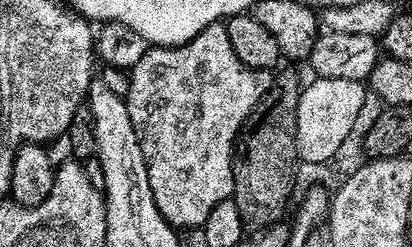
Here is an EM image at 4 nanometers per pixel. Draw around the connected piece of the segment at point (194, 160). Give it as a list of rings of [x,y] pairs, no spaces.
[[[223,22],[209,26],[196,40],[182,44],[179,48],[152,47],[145,54],[145,58],[141,58],[141,62],[137,62],[137,66],[130,69],[129,75],[131,89],[125,97],[127,109],[129,110],[129,118],[133,118],[133,126],[139,131],[139,141],[143,144],[145,162],[149,170],[149,186],[153,186],[153,198],[157,198],[157,210],[161,210],[161,214],[176,230],[202,228],[203,223],[209,218],[209,214],[213,214],[213,210],[217,210],[217,206],[221,206],[221,202],[234,197],[235,146],[239,133],[243,131],[243,126],[253,114],[255,107],[262,102],[265,94],[269,94],[269,90],[275,85],[275,76],[271,72],[253,70],[249,66],[245,66],[245,62],[241,62],[241,58],[237,58],[237,53],[233,50],[233,42],[229,42],[229,30],[226,23]]]

